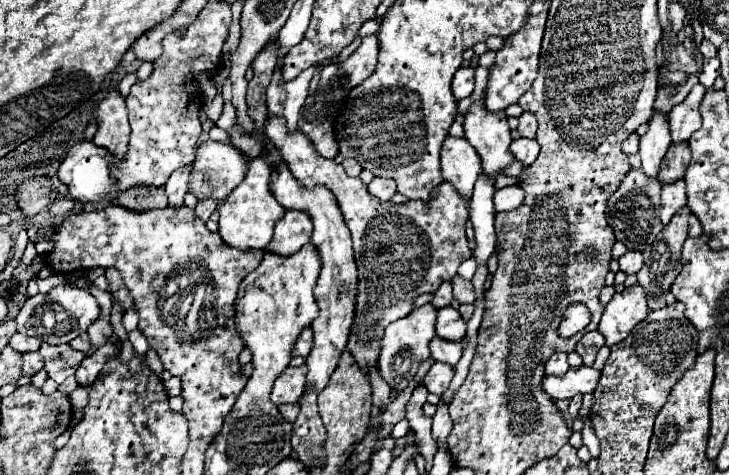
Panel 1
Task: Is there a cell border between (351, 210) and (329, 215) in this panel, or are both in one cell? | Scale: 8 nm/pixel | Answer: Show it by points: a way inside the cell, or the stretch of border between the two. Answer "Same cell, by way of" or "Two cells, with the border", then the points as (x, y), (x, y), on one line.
Two cells, with the border (293, 175), (304, 188), (317, 189), (317, 187), (325, 186), (334, 194), (346, 226), (348, 226), (351, 232), (353, 253), (356, 254), (356, 265)

